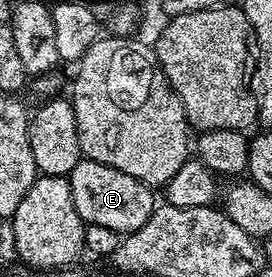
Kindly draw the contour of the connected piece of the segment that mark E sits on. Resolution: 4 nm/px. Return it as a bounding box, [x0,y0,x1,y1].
[67,158,158,236]

